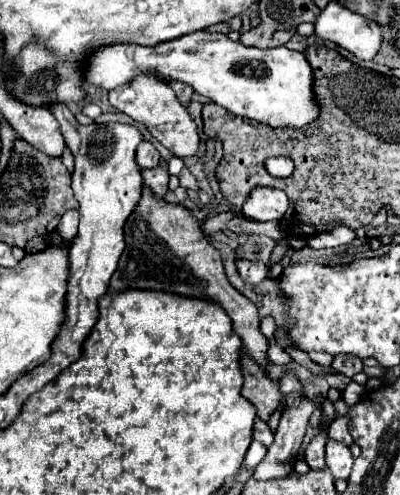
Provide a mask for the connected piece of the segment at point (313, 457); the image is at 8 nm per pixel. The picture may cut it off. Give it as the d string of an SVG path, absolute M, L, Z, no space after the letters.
M319 433L313 437L313 441L305 447L303 455L305 455L305 463L311 469L321 469L325 467L325 443L327 443L327 435Z

